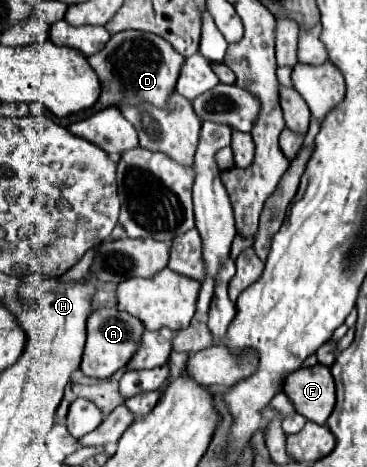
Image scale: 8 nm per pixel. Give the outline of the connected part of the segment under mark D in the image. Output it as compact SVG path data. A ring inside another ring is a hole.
M122 31L112 35L112 39L104 45L100 53L88 57L88 63L98 75L102 85L100 99L92 107L94 111L120 107L120 105L140 105L140 103L150 103L162 109L168 107L170 95L176 89L176 81L184 57L176 53L176 49L172 49L168 41L164 41L154 33Z

